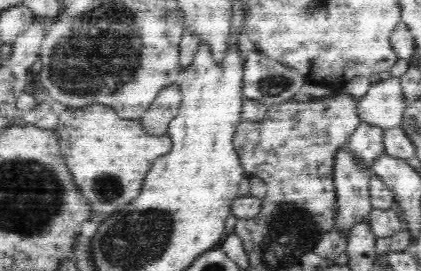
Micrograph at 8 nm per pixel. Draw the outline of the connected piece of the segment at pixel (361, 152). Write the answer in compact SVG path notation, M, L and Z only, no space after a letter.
M360 121L347 142L349 151L355 153L361 165L367 165L369 170L373 161L384 152L383 134L383 128Z

